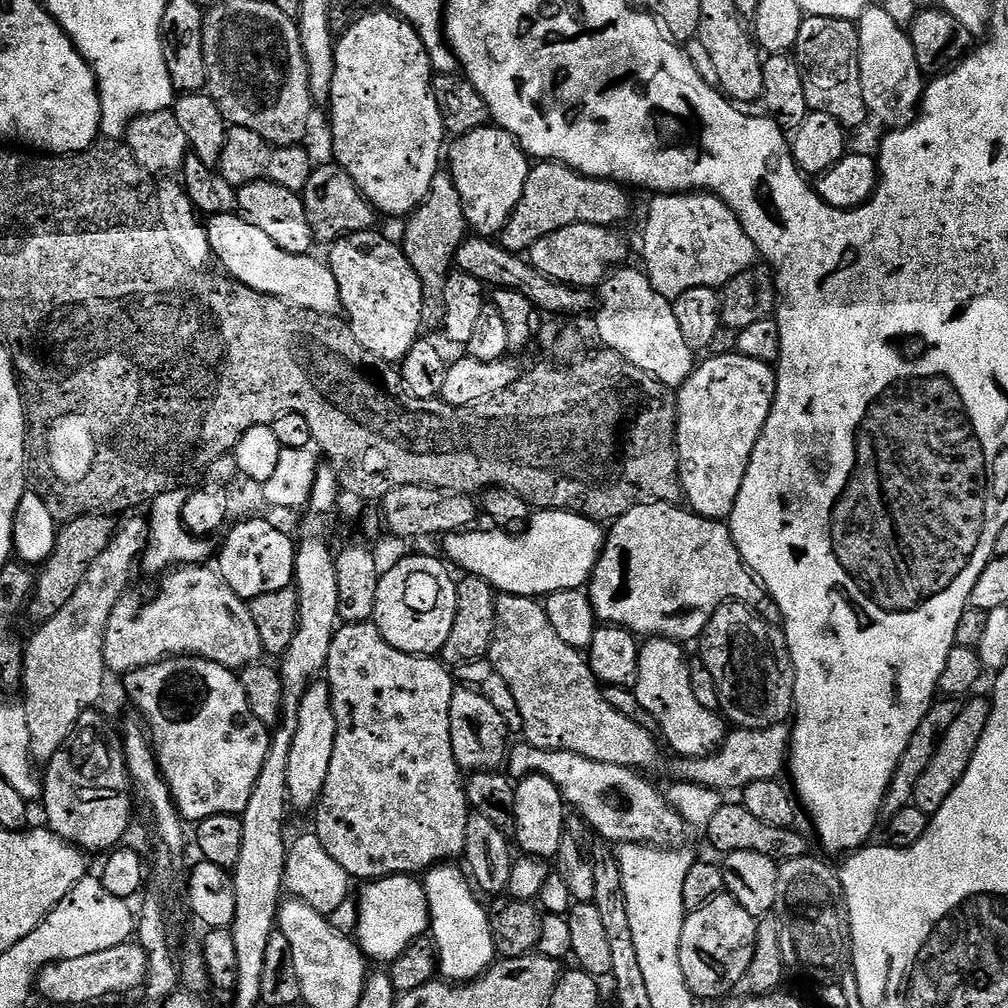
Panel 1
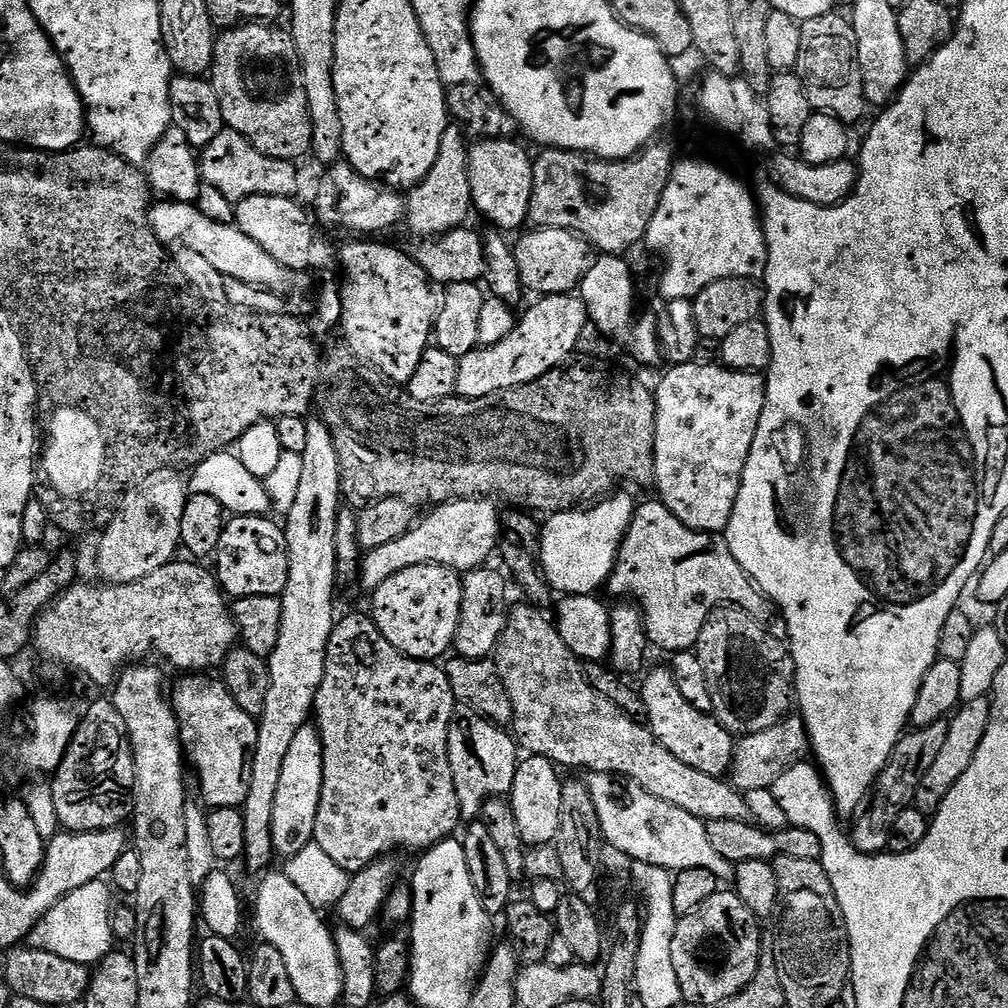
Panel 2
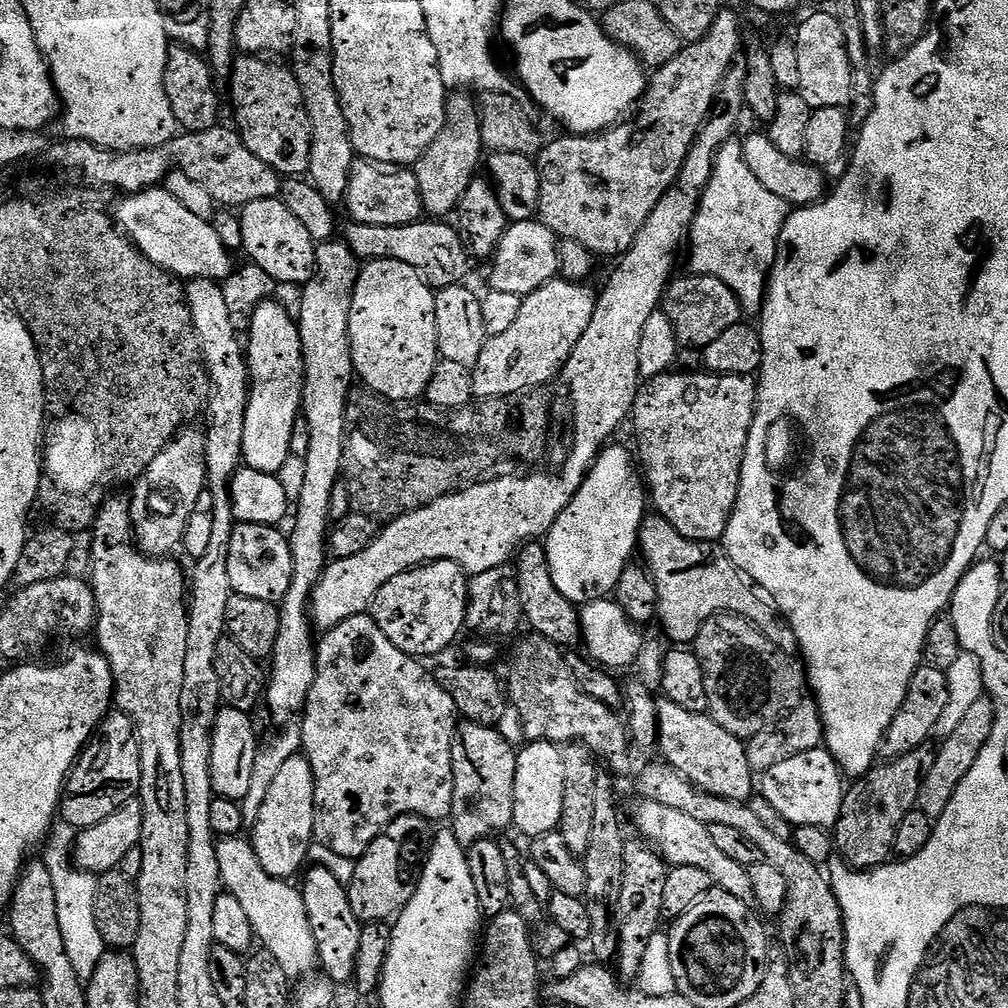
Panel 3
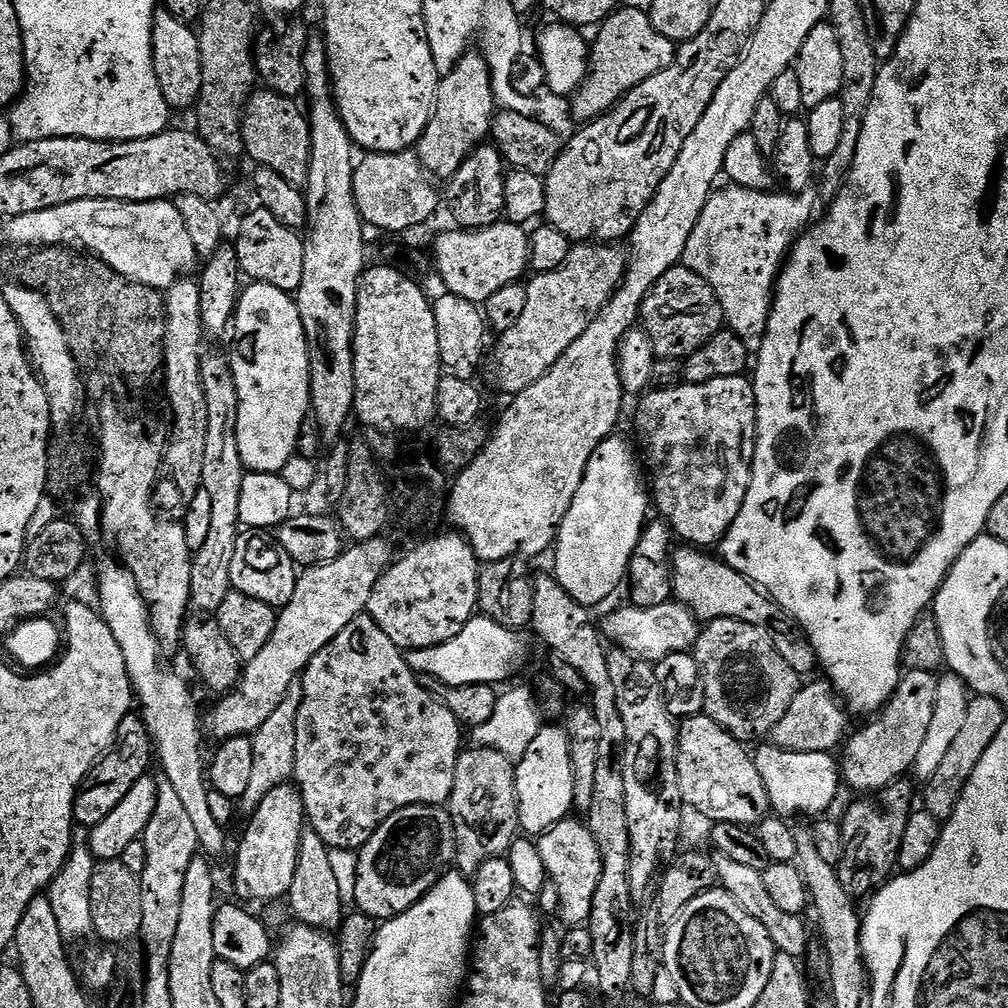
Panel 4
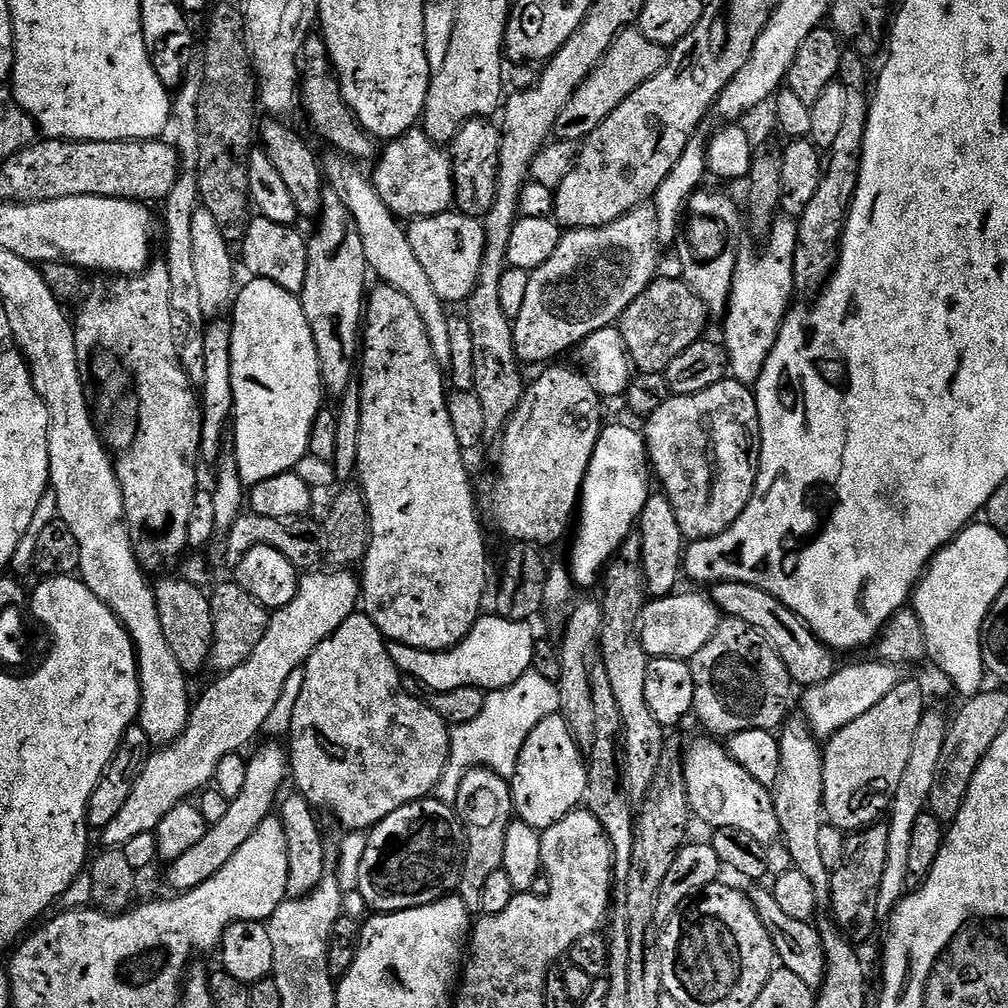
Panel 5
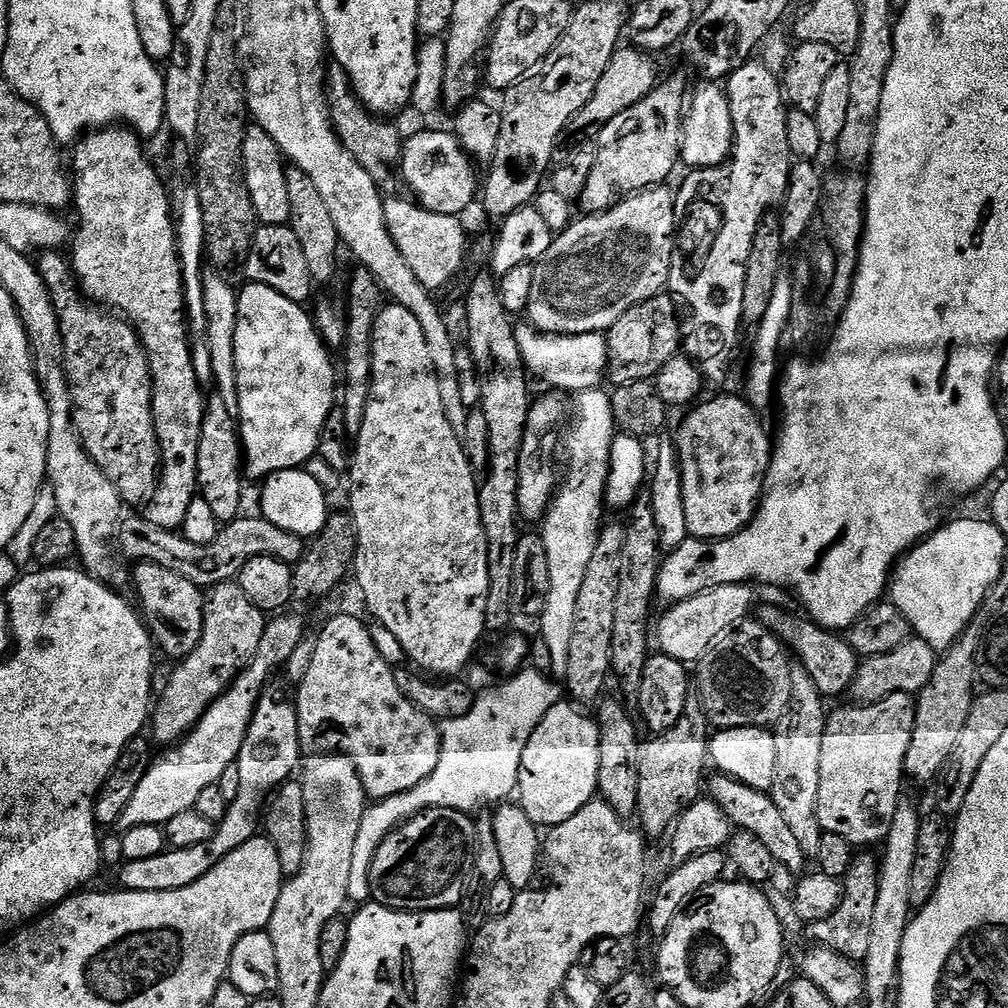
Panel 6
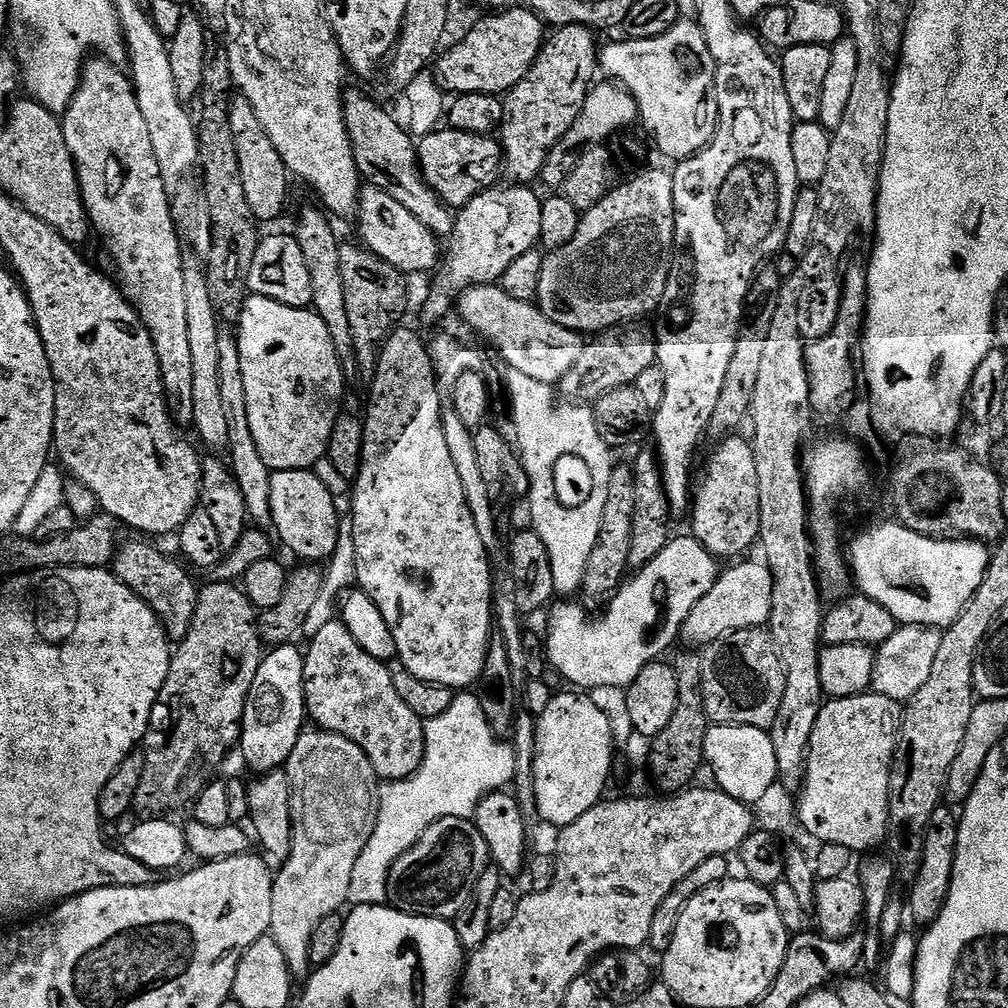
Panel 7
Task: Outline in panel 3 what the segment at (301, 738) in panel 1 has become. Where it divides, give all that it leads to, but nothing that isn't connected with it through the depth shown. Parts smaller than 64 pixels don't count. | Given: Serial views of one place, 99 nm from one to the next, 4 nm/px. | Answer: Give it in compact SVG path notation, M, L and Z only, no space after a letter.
M297 754L283 763L266 791L257 824L250 830L250 839L258 862L262 862L262 870L280 880L292 878L309 863L314 847L314 774L307 756Z

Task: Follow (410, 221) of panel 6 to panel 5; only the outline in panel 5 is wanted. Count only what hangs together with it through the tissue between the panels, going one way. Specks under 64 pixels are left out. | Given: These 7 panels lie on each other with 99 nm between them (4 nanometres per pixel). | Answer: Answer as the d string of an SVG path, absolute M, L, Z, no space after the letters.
M449 210L437 216L427 216L413 220L406 228L410 246L414 246L414 258L426 270L434 294L445 305L463 305L478 282L478 270L482 266L482 254L486 246L486 234L483 223L475 216L463 216L462 213Z

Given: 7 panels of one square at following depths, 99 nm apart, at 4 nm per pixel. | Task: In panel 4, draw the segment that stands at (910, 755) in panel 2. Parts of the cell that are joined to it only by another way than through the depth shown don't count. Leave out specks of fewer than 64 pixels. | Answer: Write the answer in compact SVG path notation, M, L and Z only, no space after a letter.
M908 778L895 780L881 792L867 798L856 798L844 812L844 820L840 824L844 849L838 871L842 886L854 898L868 898L879 892L897 867L896 859L902 846L902 833L906 831L906 821L914 810L911 783L913 781Z

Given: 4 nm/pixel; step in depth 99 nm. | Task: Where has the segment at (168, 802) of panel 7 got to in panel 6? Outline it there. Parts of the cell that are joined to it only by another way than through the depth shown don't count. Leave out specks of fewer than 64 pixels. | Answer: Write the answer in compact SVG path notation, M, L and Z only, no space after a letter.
M239 583L219 584L204 592L204 621L202 638L198 646L175 665L168 676L164 690L150 712L151 739L160 746L175 746L191 732L206 714L208 707L240 677L241 672L258 654L258 642L262 642L266 614L250 598Z

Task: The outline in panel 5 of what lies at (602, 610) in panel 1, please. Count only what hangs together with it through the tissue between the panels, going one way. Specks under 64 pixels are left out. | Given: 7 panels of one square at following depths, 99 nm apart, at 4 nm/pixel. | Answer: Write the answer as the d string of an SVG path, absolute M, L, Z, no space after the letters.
M725 580L723 584L711 589L710 599L725 617L735 618L754 626L764 637L776 647L786 670L790 674L793 685L801 689L818 686L818 682L826 682L836 673L838 661L835 660L833 649L829 648L808 629L808 624L794 610L790 610L778 598L774 598L766 590L749 584L739 584L733 580Z

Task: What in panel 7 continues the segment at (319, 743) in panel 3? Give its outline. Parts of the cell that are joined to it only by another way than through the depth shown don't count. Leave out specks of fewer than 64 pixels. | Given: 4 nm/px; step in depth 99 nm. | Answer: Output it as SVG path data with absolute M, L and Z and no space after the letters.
M340 618L327 623L317 636L307 641L308 648L304 652L304 706L317 729L325 732L337 732L350 742L354 742L370 758L370 766L374 766L377 777L381 781L401 780L422 766L424 757L424 721L406 702L402 702L398 690L394 690L394 678L390 678L388 664L378 658L371 657L355 641Z

